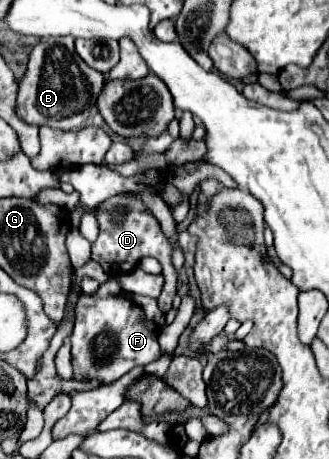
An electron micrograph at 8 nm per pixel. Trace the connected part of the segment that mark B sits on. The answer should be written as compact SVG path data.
M50 37L50 39L42 39L30 53L30 61L28 61L28 71L26 77L20 81L20 89L18 89L18 105L16 105L16 113L22 121L36 125L36 127L52 127L52 129L62 129L62 131L70 131L70 129L80 129L84 125L84 121L90 115L92 103L96 103L100 89L104 85L104 75L100 75L98 71L94 71L92 67L88 67L78 53L74 51L74 41L72 37Z

